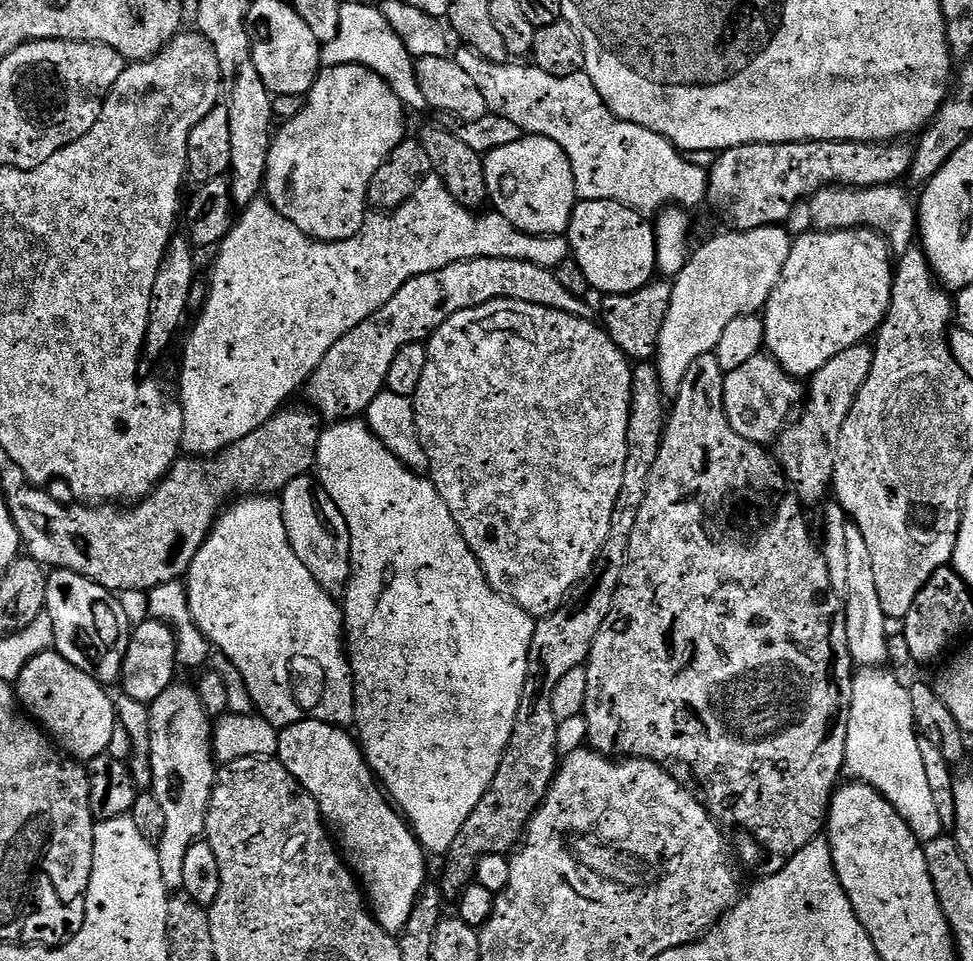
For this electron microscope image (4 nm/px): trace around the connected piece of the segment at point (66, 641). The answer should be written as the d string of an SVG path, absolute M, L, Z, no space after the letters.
M61 568L48 577L46 612L53 618L68 616L68 632L61 631L54 644L57 649L67 650L69 662L105 686L112 686L115 680L117 683L121 679L134 628L127 620L126 610L120 605L117 593L108 592L82 574Z

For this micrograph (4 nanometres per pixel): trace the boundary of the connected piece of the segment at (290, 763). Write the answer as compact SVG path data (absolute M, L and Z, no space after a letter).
M303 720L291 724L288 728L279 729L280 741L276 756L280 764L286 766L286 770L290 770L296 781L311 794L314 802L318 802L321 816L338 840L340 835L339 843L347 853L347 863L358 877L376 921L387 932L399 934L410 922L414 906L426 887L424 881L426 853L403 815L393 807L389 797L382 791L381 785L364 758L363 747L354 739L353 733L349 732L343 727L327 724L321 720Z

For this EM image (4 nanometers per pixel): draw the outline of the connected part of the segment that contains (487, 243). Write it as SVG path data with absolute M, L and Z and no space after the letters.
M436 174L425 176L416 188L415 194L401 208L389 211L387 214L372 215L365 219L363 226L360 227L360 232L354 234L350 239L325 242L314 240L308 233L298 230L298 226L294 226L294 222L287 220L266 198L257 198L253 204L248 205L239 213L228 236L218 245L218 251L215 253L215 255L217 254L216 265L212 268L212 285L210 283L207 285L202 305L204 313L197 318L196 325L193 326L192 333L189 334L188 341L184 344L184 365L180 368L180 392L178 391L178 399L184 410L184 444L190 446L194 443L199 432L217 432L221 440L202 441L196 448L195 455L197 457L211 457L217 452L224 451L226 446L237 444L239 440L261 428L269 418L281 411L282 406L287 405L284 403L299 388L301 391L307 385L308 379L314 374L314 370L322 362L322 358L328 353L330 346L334 346L334 342L338 342L346 334L350 334L350 330L354 330L359 324L366 322L366 318L370 318L382 305L390 302L390 298L394 298L394 294L398 294L398 290L402 290L402 286L406 286L406 282L410 282L414 277L437 272L463 260L529 260L532 264L555 266L569 259L570 256L567 235L531 236L518 230L510 222L506 222L506 218L502 218L495 210L477 214L471 208L464 208L450 194L448 187Z

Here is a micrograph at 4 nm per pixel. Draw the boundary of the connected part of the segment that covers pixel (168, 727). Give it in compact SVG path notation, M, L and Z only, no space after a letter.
M173 682L164 693L150 704L151 709L151 758L153 780L151 795L158 798L166 814L166 834L162 834L158 845L162 878L173 889L182 889L182 865L186 859L186 850L204 836L204 823L210 806L212 788L216 784L217 765L213 755L213 721L200 704L197 689L192 684Z

